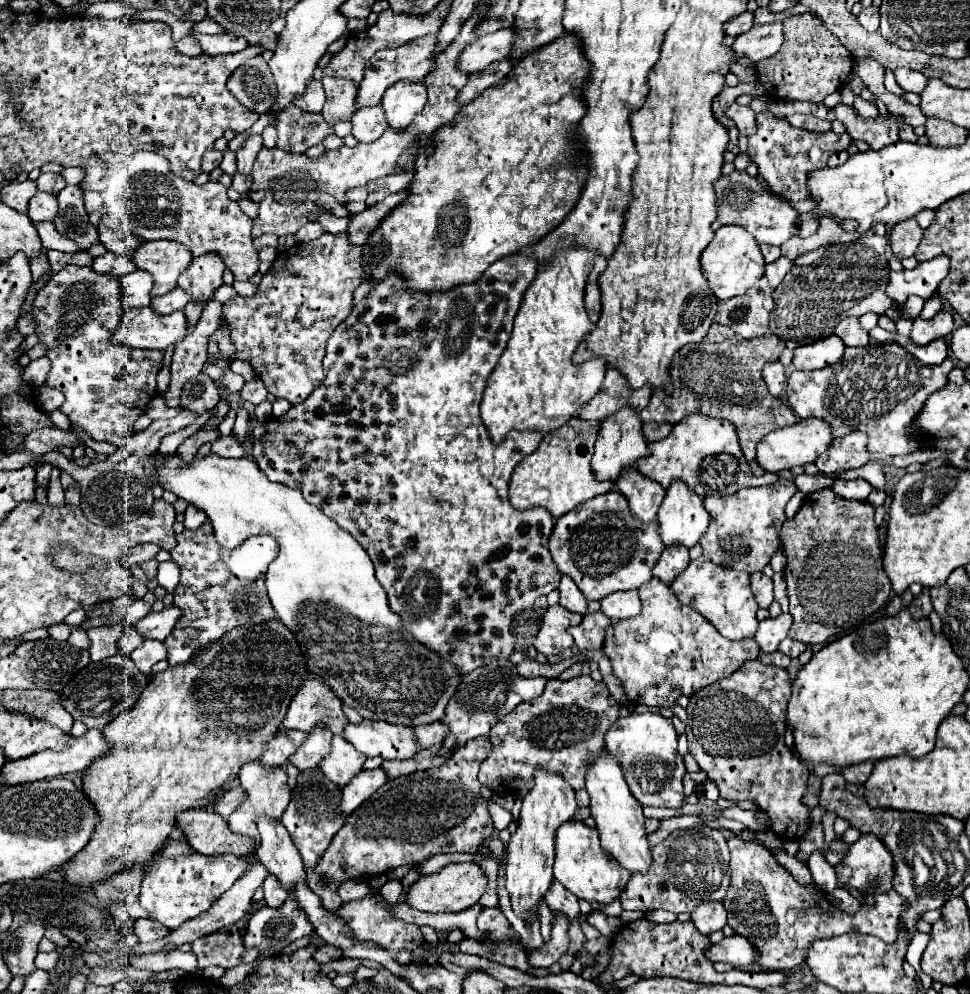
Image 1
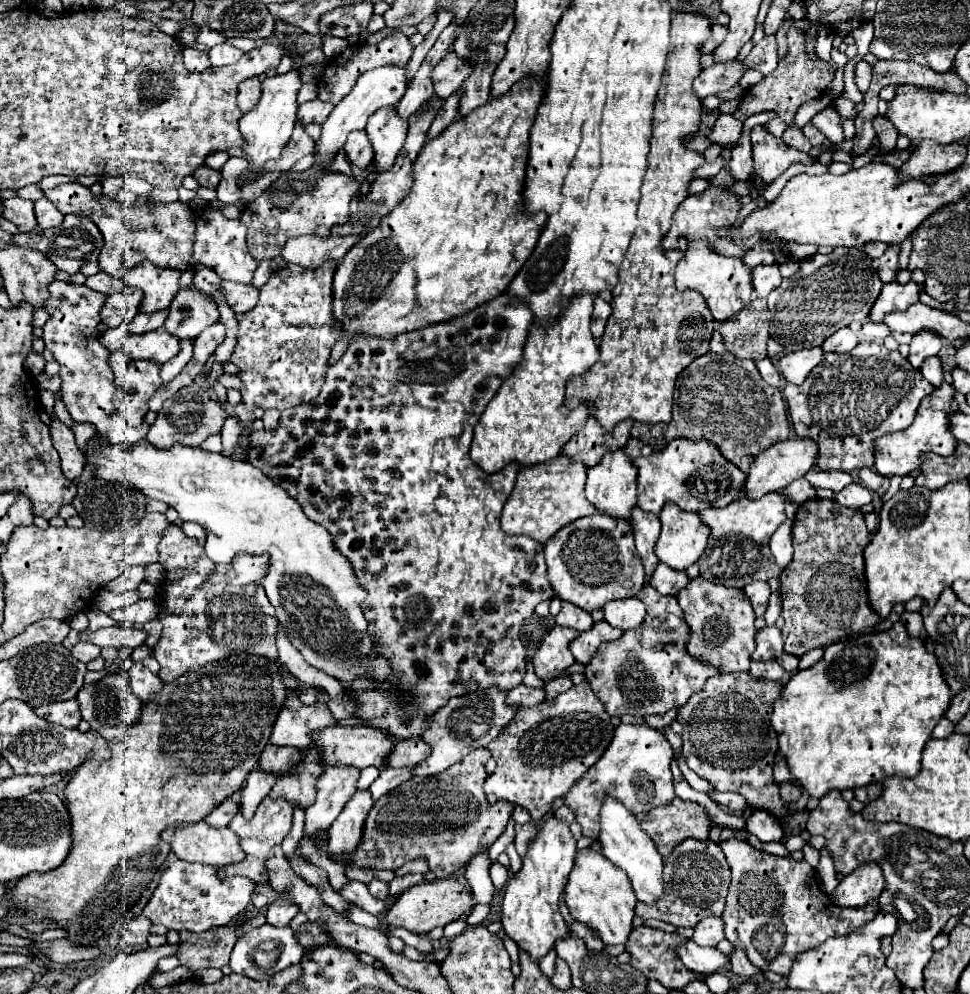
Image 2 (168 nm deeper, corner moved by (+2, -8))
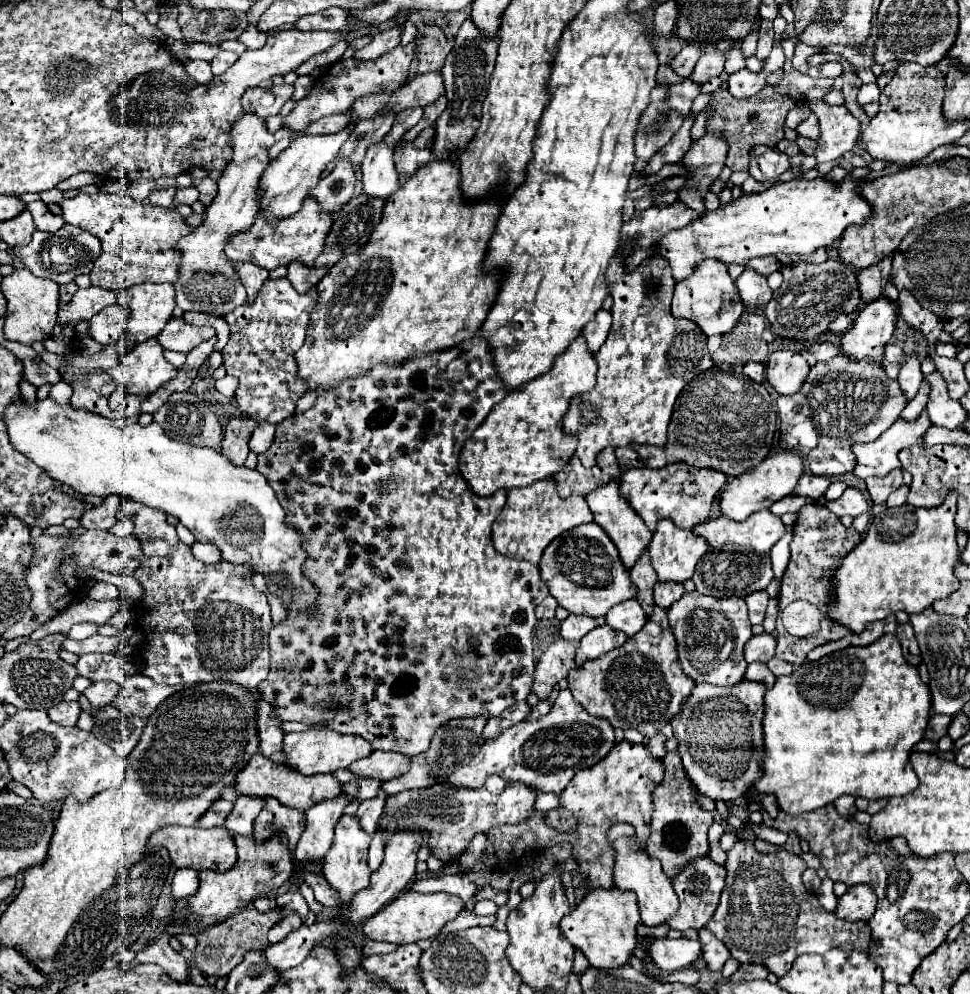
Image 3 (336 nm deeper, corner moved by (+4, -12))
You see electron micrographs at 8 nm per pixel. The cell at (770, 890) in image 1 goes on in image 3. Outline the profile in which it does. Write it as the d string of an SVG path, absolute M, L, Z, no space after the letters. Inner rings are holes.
M740 839L726 861L726 887L720 905L704 927L720 939L740 963L768 967L776 977L784 977L794 959L804 953L826 953L832 947L848 951L868 951L868 923L846 923L828 913L802 883L806 863L788 851L760 853L754 843Z

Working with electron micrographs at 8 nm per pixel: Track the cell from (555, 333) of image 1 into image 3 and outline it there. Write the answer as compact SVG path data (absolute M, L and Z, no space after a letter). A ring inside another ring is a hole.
M576 337L572 345L554 361L548 375L538 377L536 381L530 381L528 389L520 389L520 393L508 393L504 401L496 403L492 413L486 417L486 421L472 433L472 437L466 441L462 453L460 453L460 473L464 481L470 485L474 495L490 497L496 491L504 489L516 489L516 487L528 487L536 481L554 477L564 465L568 465L570 457L576 449L576 439L572 435L562 433L562 419L568 411L570 399L574 395L586 393L596 385L596 361L586 349L584 337Z

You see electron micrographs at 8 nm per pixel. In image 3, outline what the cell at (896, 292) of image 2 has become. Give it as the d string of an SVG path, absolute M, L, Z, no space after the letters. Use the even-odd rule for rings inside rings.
M880 297L868 305L864 305L858 311L858 317L854 319L852 327L840 335L840 353L854 361L868 359L868 361L882 365L884 363L884 347L894 333L894 323L896 323L896 305L892 301L888 301L886 297Z

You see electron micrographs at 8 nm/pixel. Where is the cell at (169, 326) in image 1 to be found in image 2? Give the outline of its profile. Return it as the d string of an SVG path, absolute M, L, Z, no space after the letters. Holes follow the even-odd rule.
M154 329L142 335L128 333L124 345L118 351L110 353L108 363L112 371L120 375L130 359L150 359L156 363L166 363L178 353L180 353L180 339L170 337L166 329Z

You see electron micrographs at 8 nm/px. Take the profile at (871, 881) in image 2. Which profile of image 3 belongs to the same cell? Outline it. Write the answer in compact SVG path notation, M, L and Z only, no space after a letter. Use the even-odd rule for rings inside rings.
M854 885L850 887L840 899L836 907L836 917L856 923L868 921L876 911L876 895L868 885Z

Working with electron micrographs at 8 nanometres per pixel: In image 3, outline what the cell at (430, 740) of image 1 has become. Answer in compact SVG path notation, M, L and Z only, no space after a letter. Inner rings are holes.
M374 751L372 755L354 761L348 771L356 777L372 777L380 781L388 781L394 777L400 777L408 771L410 757L400 757L400 753L388 753L388 751Z

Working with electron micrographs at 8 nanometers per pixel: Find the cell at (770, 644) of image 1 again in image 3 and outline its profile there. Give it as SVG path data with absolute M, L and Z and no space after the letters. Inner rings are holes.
M762 633L752 637L752 641L744 645L744 657L748 663L754 663L754 661L766 663L774 657L774 649L776 649L776 639L768 633Z

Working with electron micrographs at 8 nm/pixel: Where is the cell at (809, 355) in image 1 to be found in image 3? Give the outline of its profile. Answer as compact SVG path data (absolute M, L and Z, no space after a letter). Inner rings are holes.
M774 351L766 363L766 379L778 395L794 395L808 377L808 363L796 351Z

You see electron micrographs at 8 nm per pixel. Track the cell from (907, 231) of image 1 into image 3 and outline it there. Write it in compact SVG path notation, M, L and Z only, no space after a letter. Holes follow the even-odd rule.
M868 267L864 271L858 273L858 289L860 289L860 297L862 301L870 303L876 301L882 293L882 277L878 267Z

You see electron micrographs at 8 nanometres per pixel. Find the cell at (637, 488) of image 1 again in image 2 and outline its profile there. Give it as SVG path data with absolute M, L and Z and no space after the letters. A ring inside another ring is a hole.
M638 505L632 511L632 529L634 529L634 541L636 541L636 549L642 557L644 569L648 573L648 577L652 575L652 571L658 565L658 557L654 555L654 545L660 533L660 519L654 513L646 513L642 511Z

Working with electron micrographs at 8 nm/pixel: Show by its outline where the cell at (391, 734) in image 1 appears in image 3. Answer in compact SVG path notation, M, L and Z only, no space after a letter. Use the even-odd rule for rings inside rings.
M320 727L320 729L306 729L302 733L288 733L284 737L282 751L286 755L282 765L302 775L316 775L316 773L330 773L334 769L346 769L352 761L368 757L372 753L372 747L362 737L352 737L346 733L336 733L332 729Z

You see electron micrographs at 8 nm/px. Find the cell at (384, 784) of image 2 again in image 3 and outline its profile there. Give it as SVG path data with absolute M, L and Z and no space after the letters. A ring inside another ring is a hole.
M380 791L380 795L378 797L374 797L374 799L366 799L366 801L362 801L360 803L360 807L358 807L358 811L356 811L356 817L358 817L358 821L360 821L360 827L362 827L362 831L366 831L368 835L374 835L374 831L378 829L378 819L380 819L380 815L382 815L382 805L386 803L386 797L384 797L384 793Z

